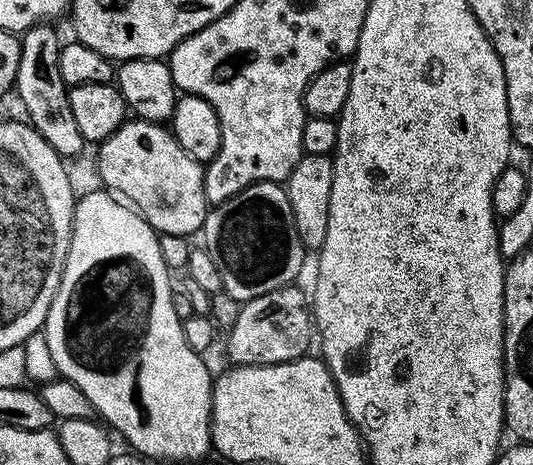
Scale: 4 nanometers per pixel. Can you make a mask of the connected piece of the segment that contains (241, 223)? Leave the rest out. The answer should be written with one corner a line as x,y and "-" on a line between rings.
255,183
224,203
215,204
204,222
203,235
203,246
210,253
214,265
218,265
218,273
222,273
223,294
241,301
262,297
262,293
274,293
274,289
295,284
304,267
306,248
294,225
288,192
278,183

